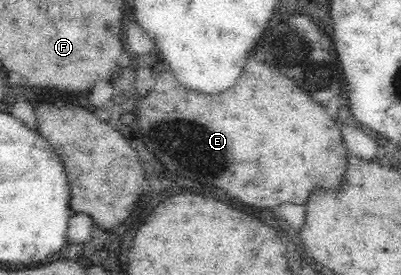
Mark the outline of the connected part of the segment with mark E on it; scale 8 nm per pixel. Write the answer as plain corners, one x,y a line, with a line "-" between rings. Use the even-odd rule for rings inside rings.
249,56
245,72
239,76
239,84
219,96
187,90
175,80
165,60
153,66
153,78
157,80
155,90
137,102
137,112
141,112
137,122
143,130
147,148
173,174
223,188
237,200
245,200
245,204
255,208
273,208
283,202
305,204
315,188
335,190
341,186
347,170
347,150
339,124
327,114
325,106
313,102
309,94
277,68

